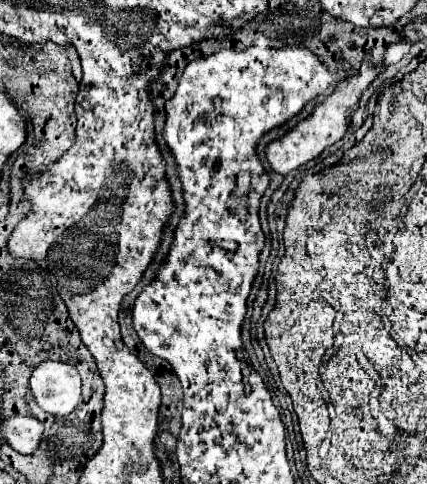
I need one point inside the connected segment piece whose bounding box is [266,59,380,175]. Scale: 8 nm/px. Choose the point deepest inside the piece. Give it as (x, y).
(328, 123)

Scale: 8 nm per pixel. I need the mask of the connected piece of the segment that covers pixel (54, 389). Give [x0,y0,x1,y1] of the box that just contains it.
[30,361,80,417]

